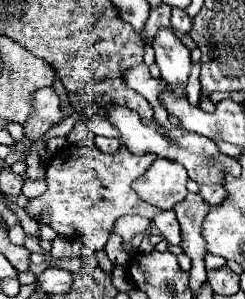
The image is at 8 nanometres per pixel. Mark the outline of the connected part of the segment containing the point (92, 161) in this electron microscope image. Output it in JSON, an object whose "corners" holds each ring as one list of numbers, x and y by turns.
{"corners":[[95,145,91,147,72,146,62,149,52,157,52,163,48,163,48,169,46,169,48,189,40,197,30,199,26,213,32,219,36,219,38,223,50,225,60,237,84,237,96,229,110,231,114,227,116,219,124,217,124,215,142,215,146,219,154,219,154,215,160,215,162,211,158,211,154,205,148,205,144,199,138,199,138,193,132,189,132,183,138,181,138,177,144,171,148,171,152,161,154,161,152,155,150,155,150,159,144,159,142,155,138,157,138,155,132,155,126,151,120,151,120,153,108,157]]}

